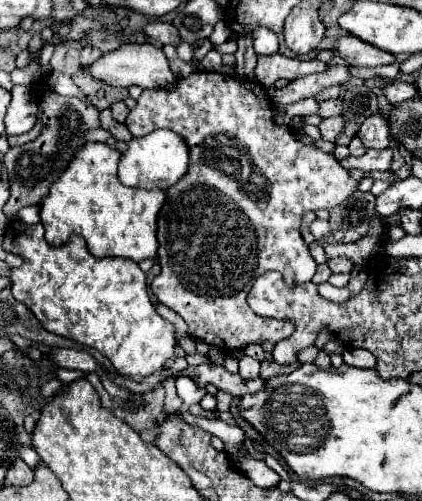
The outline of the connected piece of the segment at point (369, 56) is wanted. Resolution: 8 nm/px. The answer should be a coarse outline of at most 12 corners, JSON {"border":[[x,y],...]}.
{"border":[[354,35],[338,41],[336,51],[348,65],[392,65],[396,57]]}

